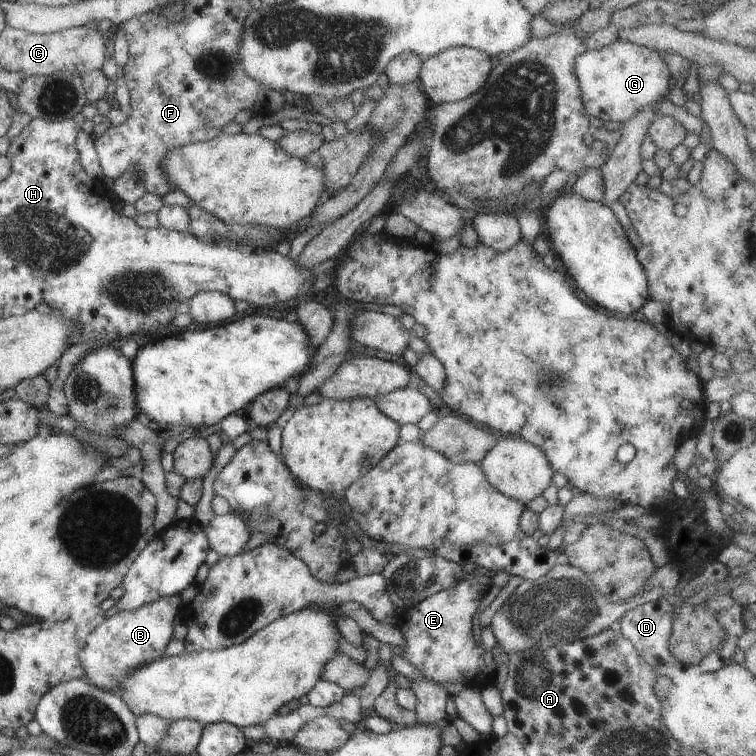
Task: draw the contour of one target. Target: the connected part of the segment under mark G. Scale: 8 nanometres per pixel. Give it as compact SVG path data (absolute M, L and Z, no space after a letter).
M613 40L611 44L587 50L573 60L573 74L579 84L581 104L588 116L603 122L627 122L644 106L655 104L669 92L671 74L659 51L626 40Z

